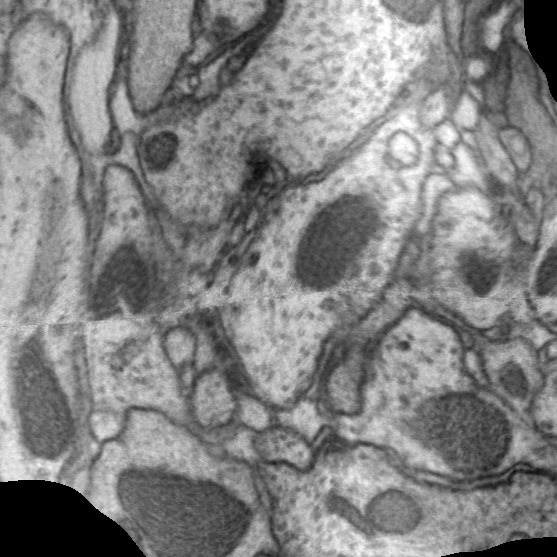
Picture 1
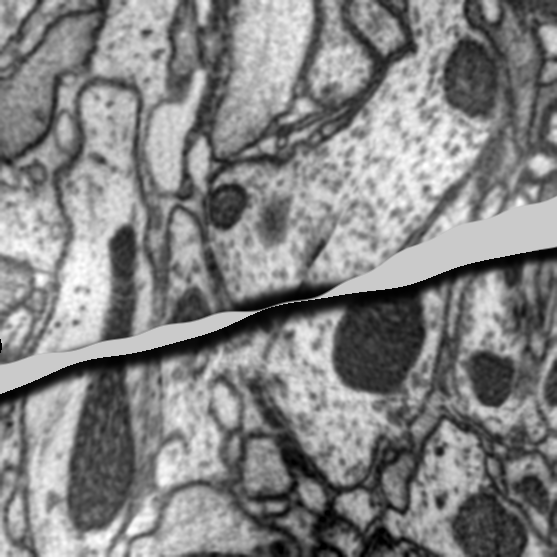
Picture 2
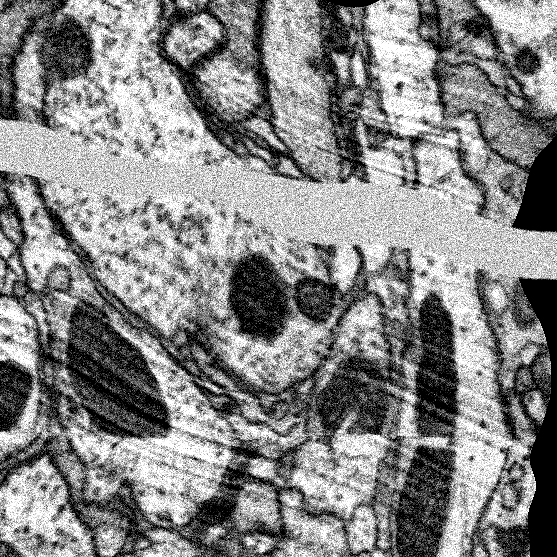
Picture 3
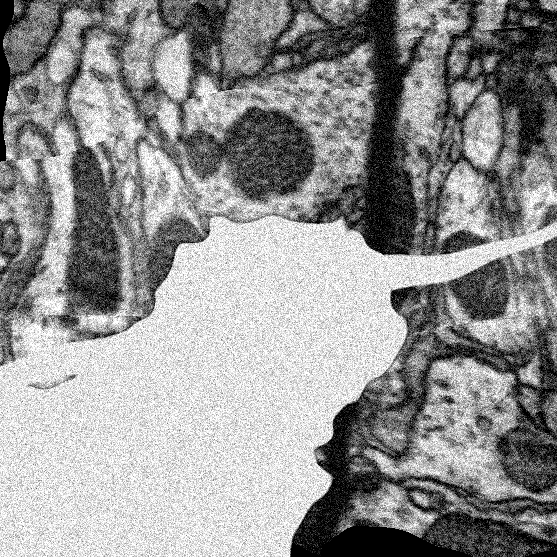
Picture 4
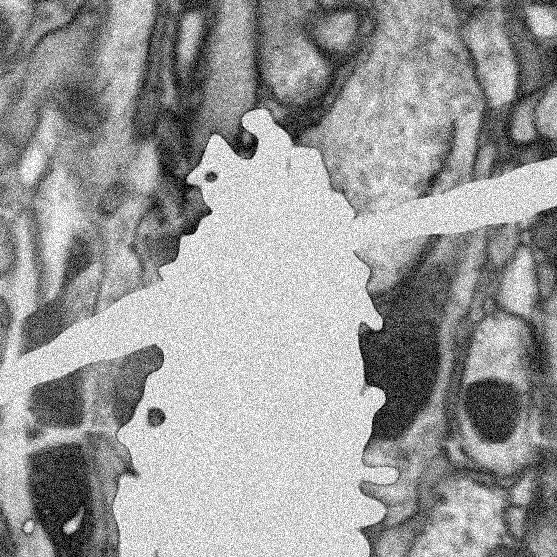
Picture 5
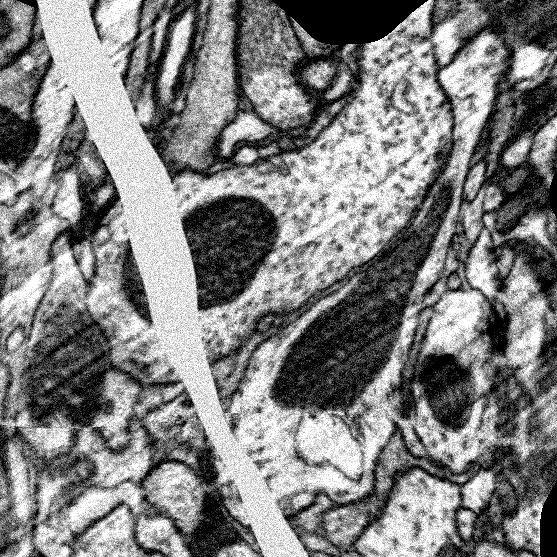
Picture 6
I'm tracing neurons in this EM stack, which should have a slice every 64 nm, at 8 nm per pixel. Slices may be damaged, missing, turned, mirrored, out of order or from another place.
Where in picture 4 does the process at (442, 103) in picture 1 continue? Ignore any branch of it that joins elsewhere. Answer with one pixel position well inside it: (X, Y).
(458, 55)

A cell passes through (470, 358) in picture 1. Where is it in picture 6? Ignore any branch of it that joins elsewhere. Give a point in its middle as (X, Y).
(464, 520)

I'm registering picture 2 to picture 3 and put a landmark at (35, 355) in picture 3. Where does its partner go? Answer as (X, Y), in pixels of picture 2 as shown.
(461, 335)

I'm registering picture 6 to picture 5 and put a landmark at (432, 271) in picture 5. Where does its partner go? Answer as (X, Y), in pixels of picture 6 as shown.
(408, 246)

